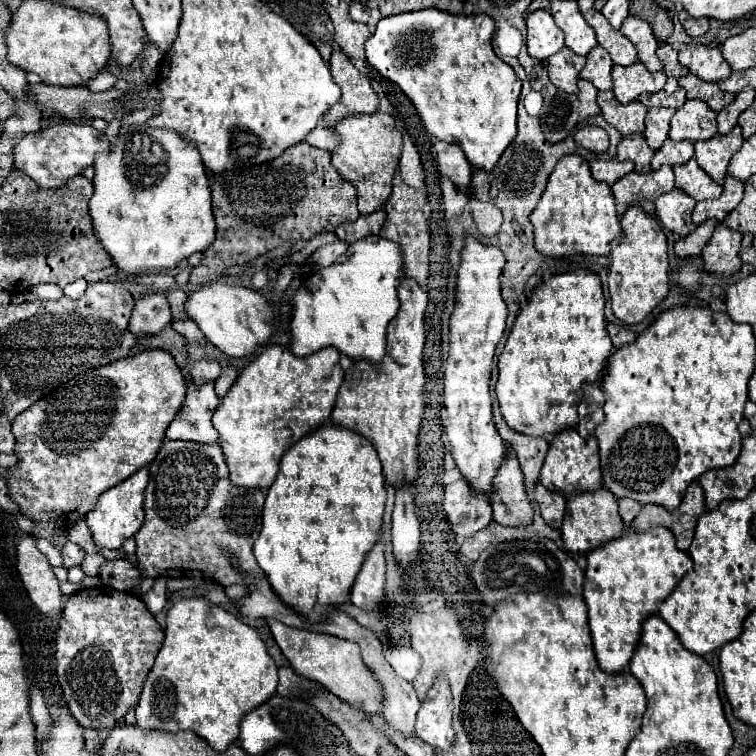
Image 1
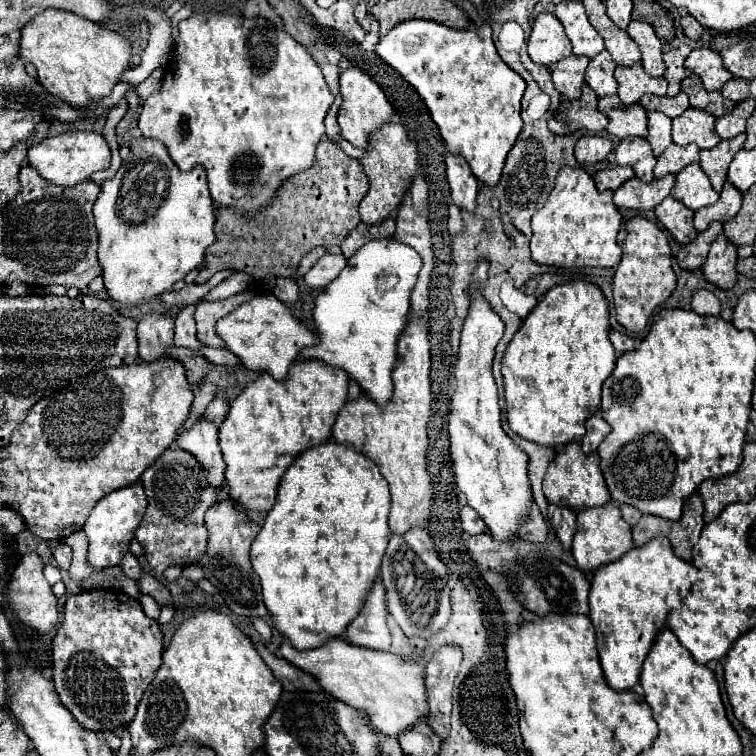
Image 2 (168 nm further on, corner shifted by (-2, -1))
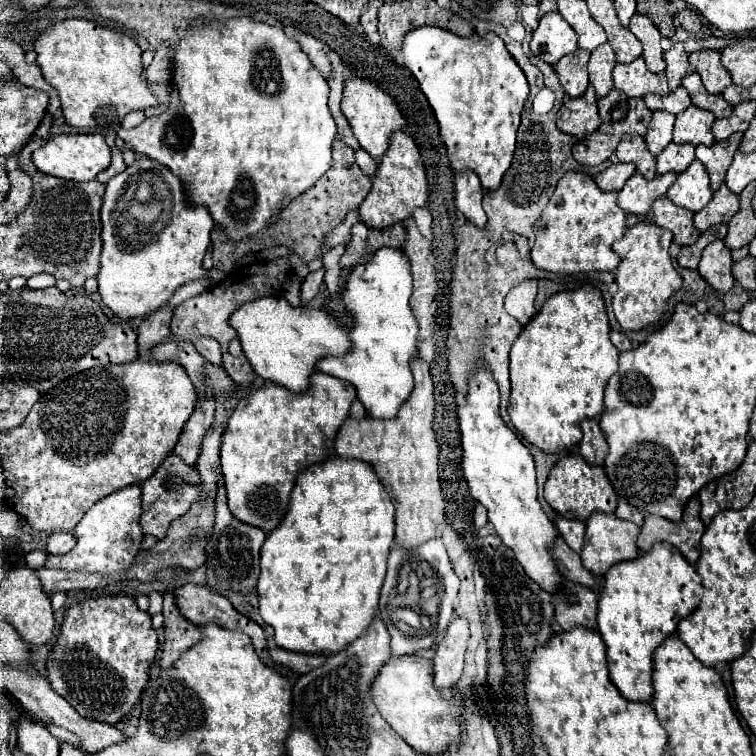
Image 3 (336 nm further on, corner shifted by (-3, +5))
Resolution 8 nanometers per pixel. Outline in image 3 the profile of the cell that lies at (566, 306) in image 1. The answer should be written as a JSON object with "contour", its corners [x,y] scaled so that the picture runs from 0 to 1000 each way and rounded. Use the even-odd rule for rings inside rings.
{"contour":[[[774,377],[761,385],[729,390],[716,411],[692,433],[676,456],[676,525],[673,549],[681,567],[713,594],[729,599],[769,583],[771,554],[787,554],[798,546],[798,517],[803,501],[816,491],[819,464],[806,451],[806,425],[795,385]]]}

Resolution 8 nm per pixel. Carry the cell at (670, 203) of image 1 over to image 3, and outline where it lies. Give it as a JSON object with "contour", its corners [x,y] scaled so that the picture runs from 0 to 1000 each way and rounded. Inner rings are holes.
{"contour":[[[882,258],[872,261],[864,269],[864,282],[866,282],[866,298],[882,303],[890,308],[890,319],[898,324],[914,324],[922,313],[925,306],[917,298],[917,279],[906,274],[896,274]]]}

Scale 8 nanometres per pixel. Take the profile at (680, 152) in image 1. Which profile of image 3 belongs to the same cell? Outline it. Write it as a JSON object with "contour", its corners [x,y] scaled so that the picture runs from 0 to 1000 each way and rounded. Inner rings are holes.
{"contour":[[[885,189],[869,205],[869,229],[877,231],[882,226],[901,229],[906,226],[919,210],[919,192],[914,189]]]}

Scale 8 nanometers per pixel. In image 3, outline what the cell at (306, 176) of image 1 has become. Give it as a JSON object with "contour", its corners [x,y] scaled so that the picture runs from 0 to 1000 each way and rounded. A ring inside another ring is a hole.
{"contour":[[[443,184],[440,187],[440,221],[411,250],[406,250],[401,258],[390,261],[390,266],[385,266],[372,279],[369,290],[361,298],[351,300],[345,308],[327,313],[321,319],[311,319],[292,300],[284,300],[284,306],[279,308],[282,353],[292,356],[298,361],[306,361],[316,340],[321,340],[327,335],[343,335],[345,329],[353,329],[353,327],[372,327],[372,324],[385,329],[403,348],[409,348],[417,340],[427,337],[425,321],[427,321],[430,311],[438,303],[443,303],[459,287],[462,279],[470,279],[480,269],[488,250],[491,250],[491,234],[483,231],[478,226],[478,221],[470,216],[470,200],[464,194],[459,194],[454,187]]]}

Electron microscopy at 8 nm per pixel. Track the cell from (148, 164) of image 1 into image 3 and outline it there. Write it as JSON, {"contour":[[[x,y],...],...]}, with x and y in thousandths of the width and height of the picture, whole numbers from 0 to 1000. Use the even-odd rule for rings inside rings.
{"contour":[[[181,205],[176,218],[171,218],[163,229],[152,231],[142,242],[134,271],[134,295],[136,332],[134,356],[128,361],[131,390],[136,401],[160,422],[200,417],[205,409],[216,406],[226,396],[237,377],[276,364],[276,358],[269,358],[266,348],[279,319],[276,311],[284,298],[279,282],[274,279],[274,274],[269,276],[253,269],[247,271],[247,250],[242,239],[229,231],[226,224],[192,205]]]}

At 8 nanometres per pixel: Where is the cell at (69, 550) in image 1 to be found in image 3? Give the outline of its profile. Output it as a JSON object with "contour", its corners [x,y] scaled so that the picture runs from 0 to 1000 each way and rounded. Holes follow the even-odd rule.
{"contour":[[[67,705],[62,716],[62,731],[67,734],[89,734],[99,724],[99,710],[94,705]]]}

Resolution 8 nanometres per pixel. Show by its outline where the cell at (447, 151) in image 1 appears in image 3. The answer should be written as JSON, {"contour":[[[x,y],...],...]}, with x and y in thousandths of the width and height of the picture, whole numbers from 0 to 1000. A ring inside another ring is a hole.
{"contour":[[[615,224],[615,226],[602,229],[599,242],[602,242],[602,271],[604,271],[604,276],[626,298],[639,300],[644,295],[642,279],[636,274],[636,263],[642,258],[642,253],[639,253],[639,245],[636,245],[634,234],[623,224]]]}

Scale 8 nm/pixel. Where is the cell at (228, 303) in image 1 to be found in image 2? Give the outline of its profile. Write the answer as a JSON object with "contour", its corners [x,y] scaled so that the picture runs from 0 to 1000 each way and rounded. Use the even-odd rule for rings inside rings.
{"contour":[[[339,390],[302,419],[294,419],[286,427],[286,438],[299,451],[299,459],[317,472],[325,488],[357,493],[362,501],[378,501],[381,488],[397,470],[399,459],[410,459],[410,454],[415,454],[415,440],[362,390]]]}

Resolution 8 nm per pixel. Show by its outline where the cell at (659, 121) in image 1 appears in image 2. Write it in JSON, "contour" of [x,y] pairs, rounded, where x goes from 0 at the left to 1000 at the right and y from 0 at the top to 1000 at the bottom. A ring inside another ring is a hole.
{"contour":[[[862,147],[857,149],[857,189],[862,194],[865,208],[873,208],[876,200],[889,189],[889,157],[878,149]]]}

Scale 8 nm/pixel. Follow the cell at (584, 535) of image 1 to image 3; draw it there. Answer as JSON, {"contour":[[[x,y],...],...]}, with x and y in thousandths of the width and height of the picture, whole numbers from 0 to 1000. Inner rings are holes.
{"contour":[[[787,676],[776,689],[774,689],[774,718],[769,726],[769,742],[774,747],[774,753],[779,753],[784,761],[798,761],[808,747],[819,745],[819,742],[829,742],[829,739],[840,739],[845,734],[843,726],[843,708],[845,708],[845,697],[835,689],[819,687],[811,679],[792,679]]]}

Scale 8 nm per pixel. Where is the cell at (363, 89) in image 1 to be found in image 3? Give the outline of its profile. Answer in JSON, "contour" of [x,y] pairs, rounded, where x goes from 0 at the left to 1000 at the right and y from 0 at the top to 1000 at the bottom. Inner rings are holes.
{"contour":[[[464,99],[464,102],[456,107],[451,147],[454,147],[454,152],[459,155],[459,160],[462,160],[464,171],[467,171],[467,179],[472,181],[475,192],[478,192],[491,208],[496,208],[496,210],[501,210],[501,208],[512,200],[515,179],[536,165],[536,157],[533,157],[530,147],[528,147],[528,142],[522,139],[522,134],[520,134],[507,118],[501,118],[501,112],[491,110],[488,104],[472,102],[472,99]]]}

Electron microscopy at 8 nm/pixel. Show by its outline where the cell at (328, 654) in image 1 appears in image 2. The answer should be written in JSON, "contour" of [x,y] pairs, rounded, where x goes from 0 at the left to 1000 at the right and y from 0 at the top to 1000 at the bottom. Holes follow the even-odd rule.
{"contour":[[[373,845],[373,869],[389,882],[418,896],[421,903],[444,925],[481,940],[495,964],[508,972],[529,975],[545,964],[558,948],[566,948],[561,882],[553,874],[534,874],[521,864],[468,856],[455,845],[437,845],[431,853],[413,861],[389,858],[381,845]]]}

